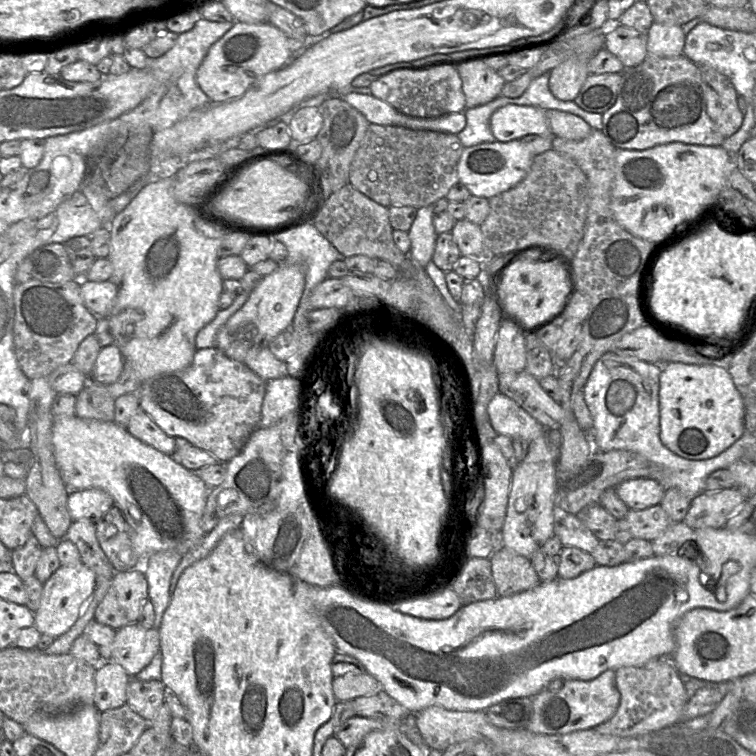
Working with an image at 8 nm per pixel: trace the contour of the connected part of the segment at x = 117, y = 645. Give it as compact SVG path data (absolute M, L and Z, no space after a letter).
M136 622L116 630L111 661L121 665L133 677L150 663L159 650L159 629L146 629Z

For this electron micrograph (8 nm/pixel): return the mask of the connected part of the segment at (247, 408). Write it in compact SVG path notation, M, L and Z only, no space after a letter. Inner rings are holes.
M210 347L204 349L196 349L193 357L193 361L189 367L184 370L161 373L154 377L151 377L140 383L136 392L139 398L140 408L146 412L154 422L169 436L182 437L186 439L190 444L203 449L213 456L215 456L220 462L228 462L233 457L238 455L245 446L252 433L259 428L259 422L261 419L262 403L266 391L266 381L256 375L245 363L235 361L227 357L217 347Z

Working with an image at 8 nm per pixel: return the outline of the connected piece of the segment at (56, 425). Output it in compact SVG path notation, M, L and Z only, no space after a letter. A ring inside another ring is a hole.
M77 415L53 421L52 443L60 476L69 491L99 488L112 496L125 518L139 566L161 551L173 550L183 556L204 538L201 519L209 488L171 456L135 438L114 421L82 419Z

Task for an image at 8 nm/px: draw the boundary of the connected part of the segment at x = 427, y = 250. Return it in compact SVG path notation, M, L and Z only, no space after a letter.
M432 205L418 208L416 217L407 231L411 241L410 258L425 268L432 259L437 234L433 223Z

